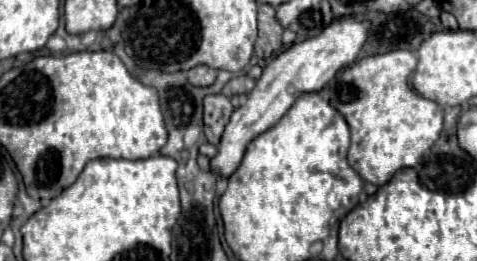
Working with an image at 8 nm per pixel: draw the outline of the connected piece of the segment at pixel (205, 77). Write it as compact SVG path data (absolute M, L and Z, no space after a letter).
M195 66L187 72L187 80L193 86L211 86L217 78L217 70L209 68L209 66Z

